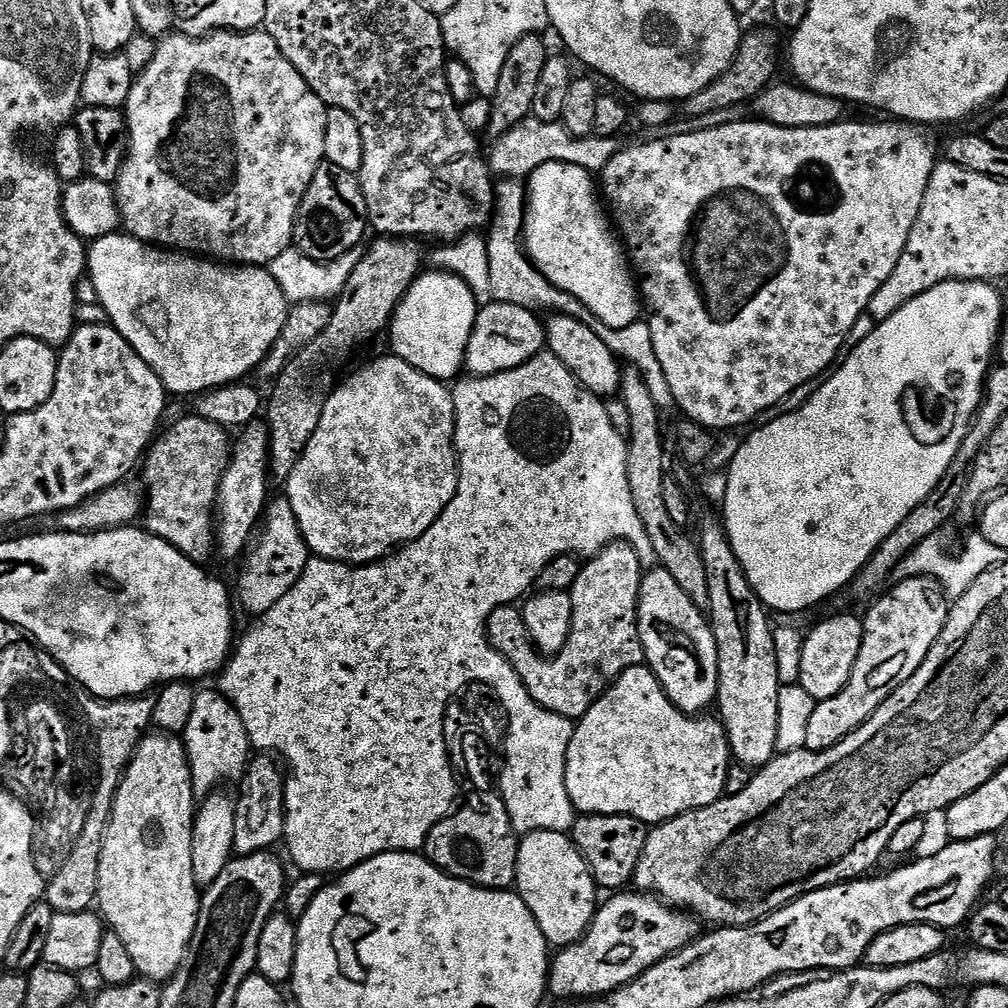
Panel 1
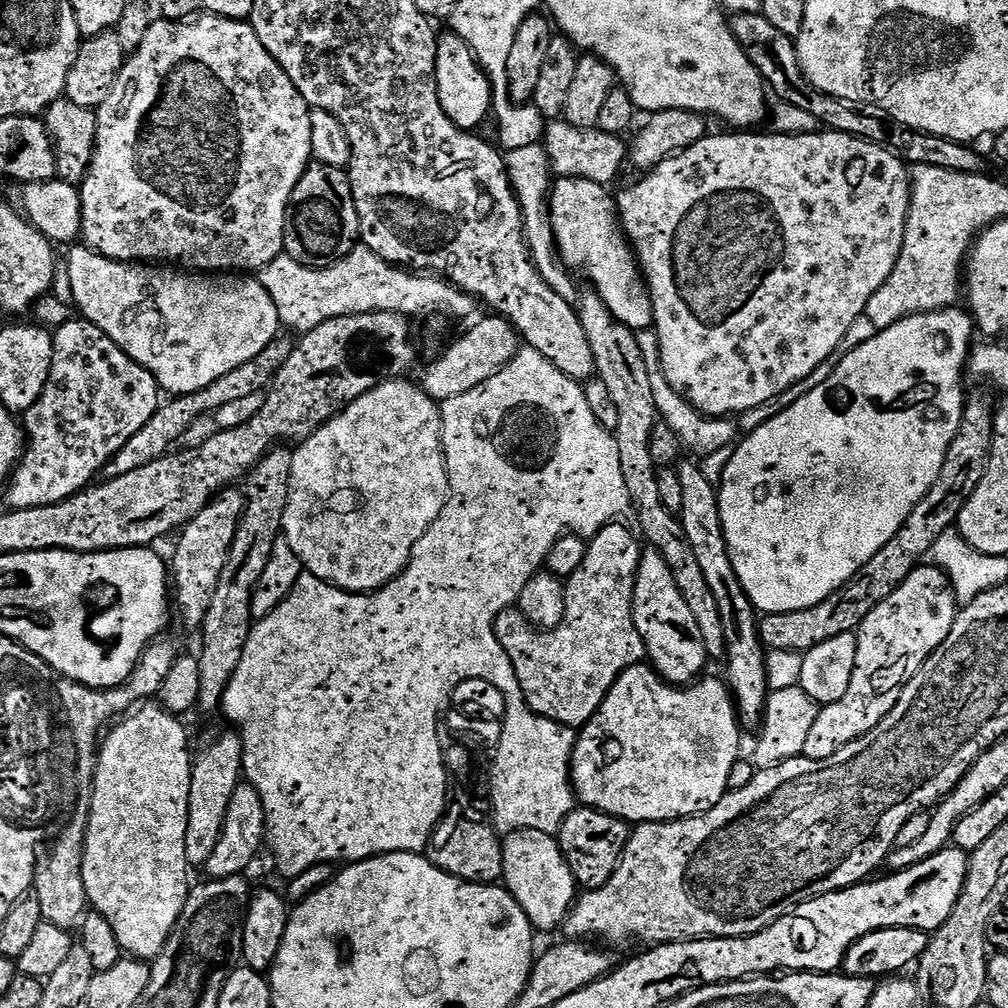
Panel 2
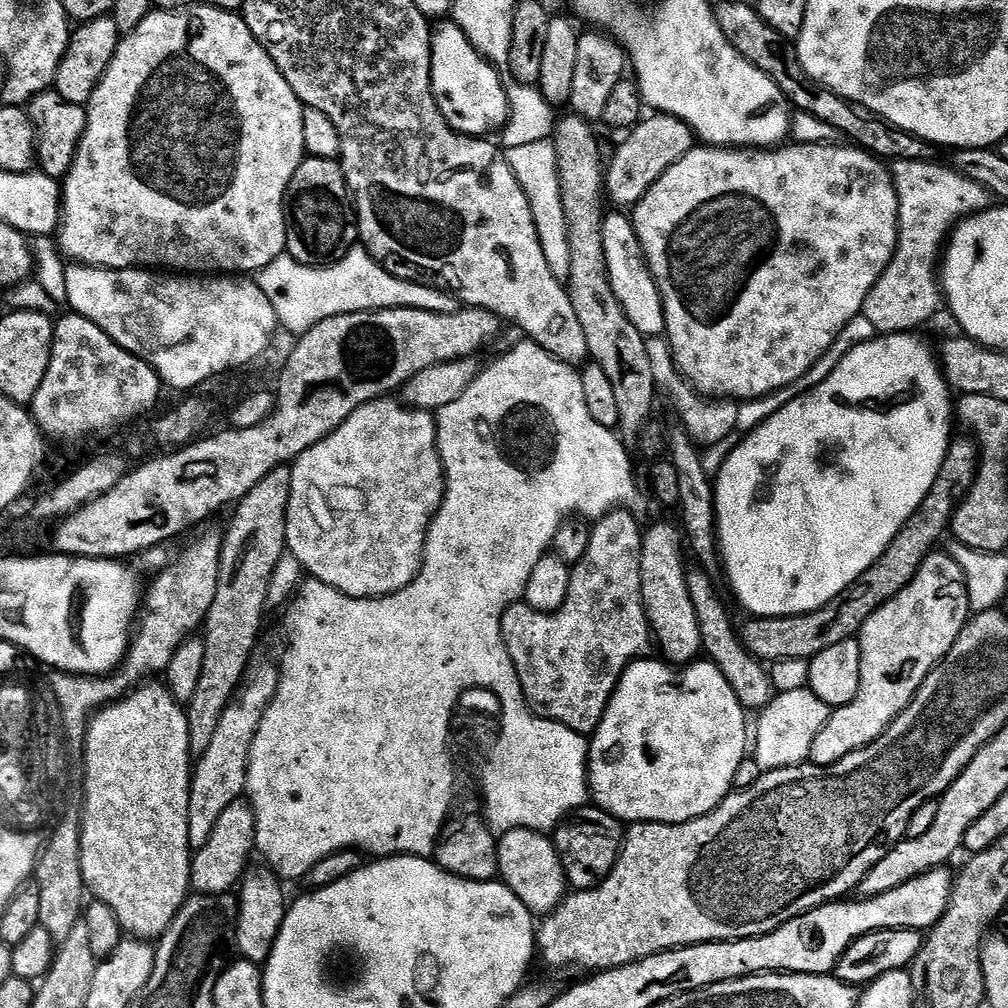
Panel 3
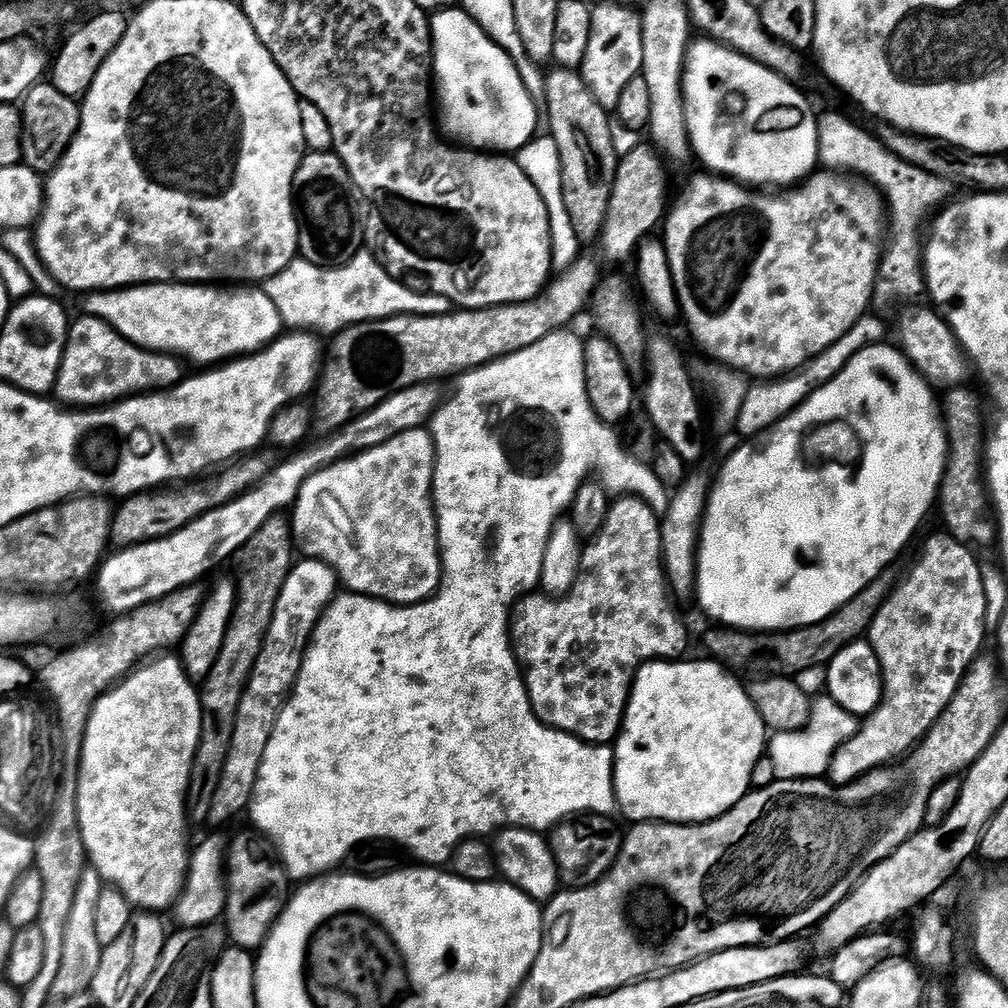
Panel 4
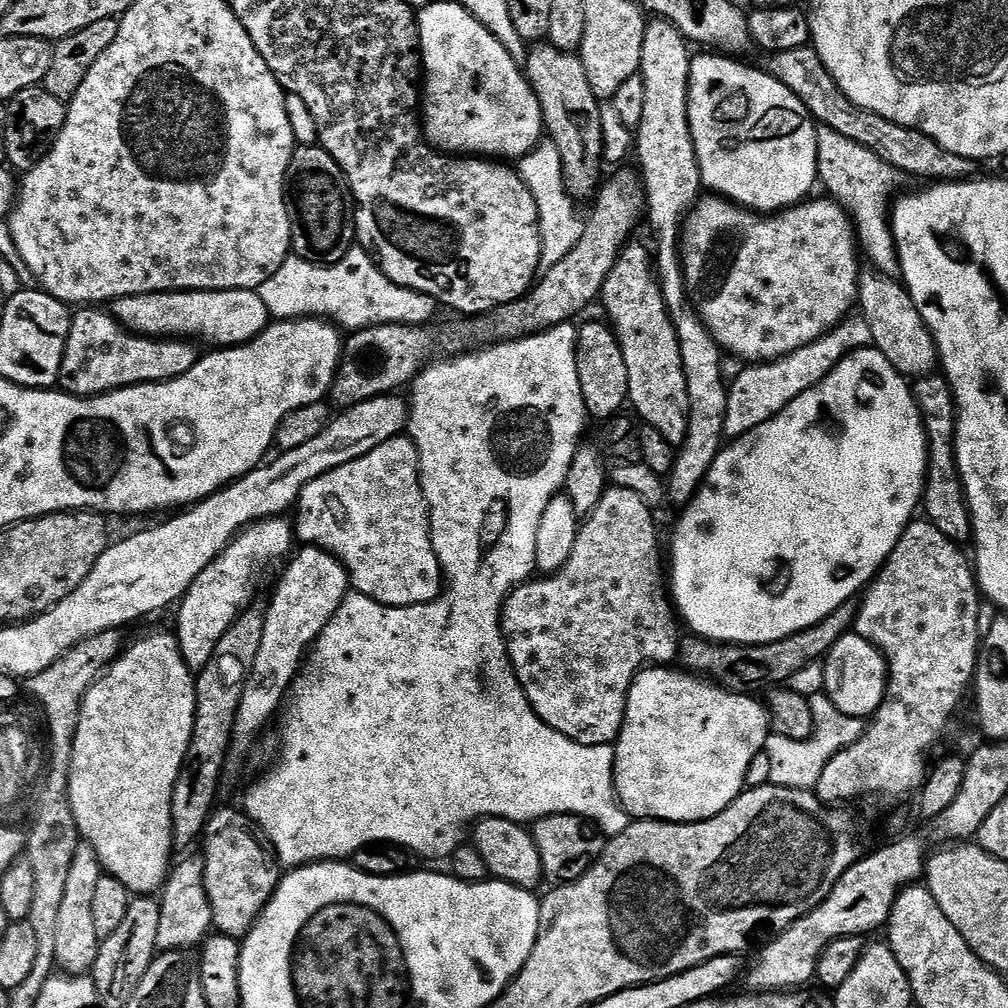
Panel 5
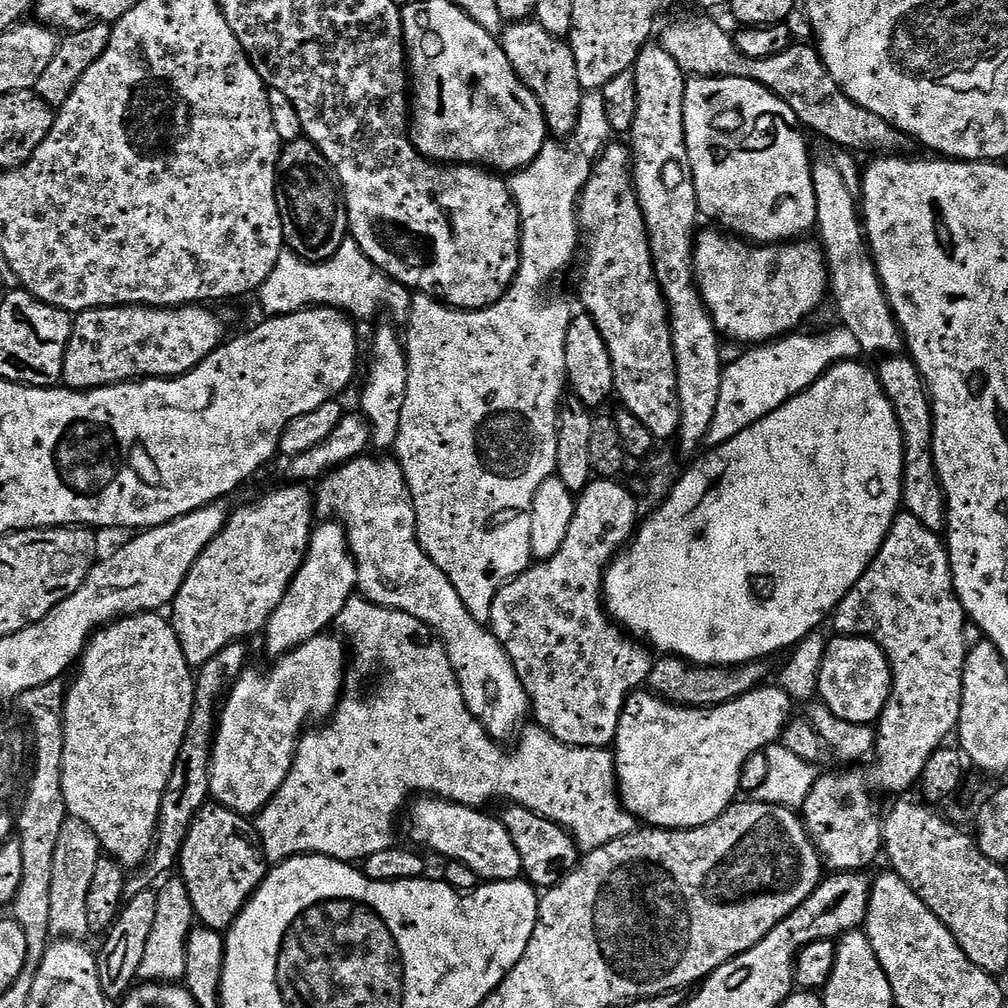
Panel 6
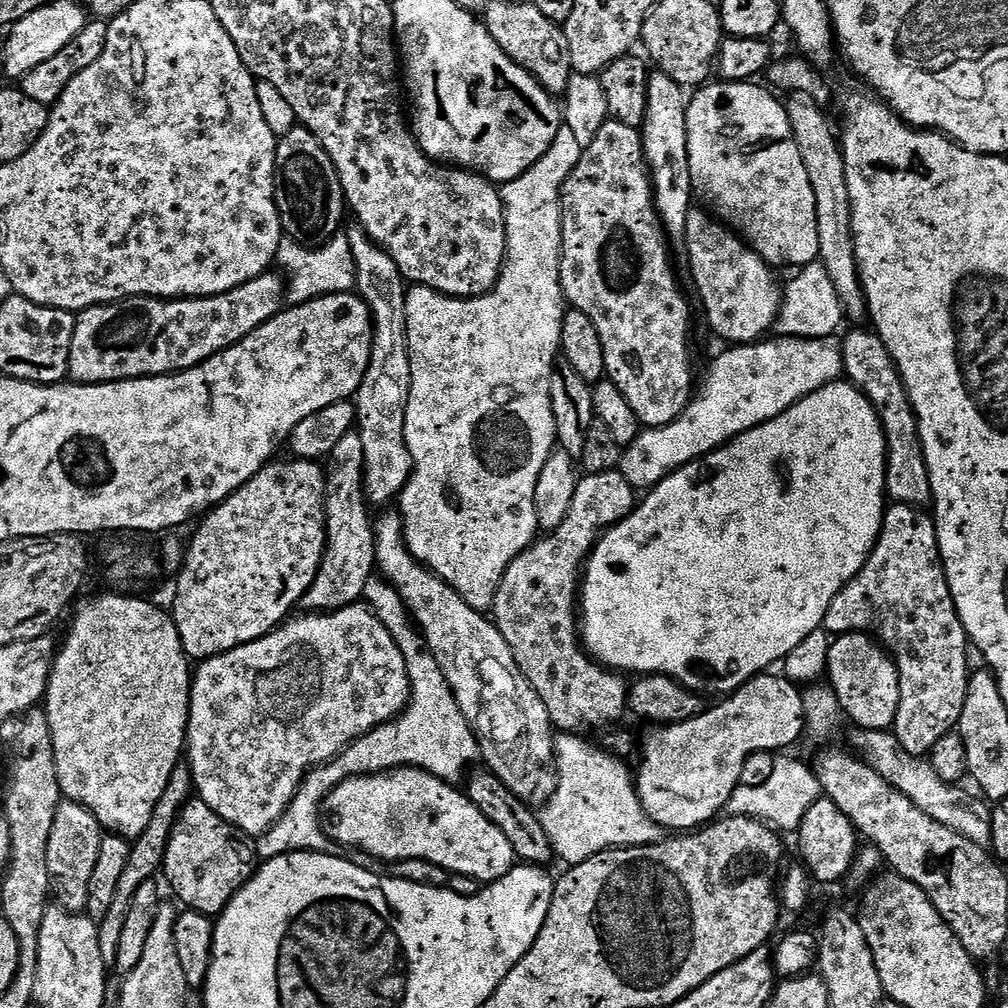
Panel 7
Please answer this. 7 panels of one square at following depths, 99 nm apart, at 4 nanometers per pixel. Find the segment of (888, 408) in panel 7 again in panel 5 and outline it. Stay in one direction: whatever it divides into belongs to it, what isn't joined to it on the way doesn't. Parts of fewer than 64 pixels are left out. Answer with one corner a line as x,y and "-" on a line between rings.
940,374
919,377
915,381
914,391
916,405
924,417
924,431
928,433
928,478
924,485
922,512
928,523
942,530
946,538
964,542
967,536
969,539
973,535
973,530
964,481
960,479
960,469
956,464
956,398
947,379

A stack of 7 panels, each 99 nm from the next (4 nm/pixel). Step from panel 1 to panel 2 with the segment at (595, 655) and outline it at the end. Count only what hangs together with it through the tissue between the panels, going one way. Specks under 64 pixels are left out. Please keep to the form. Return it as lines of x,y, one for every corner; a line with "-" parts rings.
611,522
604,525
601,530
593,535
587,541
588,553
582,558
582,562
574,570
572,576
567,577
566,587
564,589
564,616
560,618
560,622
551,630
541,630
539,627
533,626
523,616
519,610
507,610
496,618
494,625
496,630
496,640
502,646
502,650
506,650
506,654
512,663
516,680
520,684
520,689
524,695
524,700
528,704
528,708
532,712
537,712
539,716
544,716
548,720
553,720
565,726
583,726
588,723
590,717
600,708
600,703
604,701
609,689
612,688
614,681
623,674
623,672
632,667
634,664
641,663
642,657
645,655
644,639
638,634
636,624
632,620
632,591
636,585
636,572
640,568
640,557
642,555
641,541
638,539
637,533
627,528
624,524

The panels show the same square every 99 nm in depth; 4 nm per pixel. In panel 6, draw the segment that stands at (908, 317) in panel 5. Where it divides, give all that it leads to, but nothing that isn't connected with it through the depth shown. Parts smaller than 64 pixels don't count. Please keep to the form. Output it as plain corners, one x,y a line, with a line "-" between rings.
817,159
812,166
812,181
814,182
814,190
816,191
816,223
818,225
818,233
820,232
819,241
822,243
822,247
826,253
826,259
830,267
830,284
834,291
834,296
836,292
836,308
840,311
840,316
842,319
843,327
850,329
856,338
860,342
861,349
865,353
867,352
884,352
880,354
896,354
905,347
906,337
901,329
901,324
893,311
892,304
888,301
888,295
885,292
884,283
880,280
880,276
876,273
876,261
872,259
871,251
868,247
868,242
866,239
866,228
862,223
862,212
858,207
858,196
857,193
852,189
846,182
846,178
842,178
842,174
838,170
838,166
831,159
829,160
819,160

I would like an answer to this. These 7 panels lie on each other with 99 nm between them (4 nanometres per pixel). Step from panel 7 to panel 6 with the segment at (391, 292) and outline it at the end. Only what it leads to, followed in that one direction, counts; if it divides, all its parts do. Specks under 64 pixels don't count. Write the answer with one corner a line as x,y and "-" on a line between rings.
384,328
376,336
376,362
370,370
362,394
363,415
370,425
373,445
395,447
399,441
402,406
408,393
408,353
405,341
392,328

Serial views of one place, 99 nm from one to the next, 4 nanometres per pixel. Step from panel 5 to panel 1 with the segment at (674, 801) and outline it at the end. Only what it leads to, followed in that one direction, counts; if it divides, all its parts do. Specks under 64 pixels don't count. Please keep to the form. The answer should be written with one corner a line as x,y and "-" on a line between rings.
637,666
635,668
627,668
619,678
617,678
610,687
603,692
594,703
590,706
590,710
585,716
578,721
572,729
572,741
569,743
568,753
566,754
566,770
564,771
564,781
566,782
566,790
572,799
572,806
576,809
577,813
587,814
589,816
633,816
635,820
640,820
645,826
655,826
663,824
667,821
673,820
675,816
681,816
683,812
693,812
696,808
705,808
714,803
715,800
721,799
725,795
726,789
724,787
728,784
728,764
730,765
730,749
728,746
728,735
724,732
724,726
720,723
719,719
712,718
712,720
700,720
704,718
697,718
695,715
686,713
680,708
675,708
670,702
670,698
664,693
663,686
658,682
658,678
652,673
651,668
647,666

